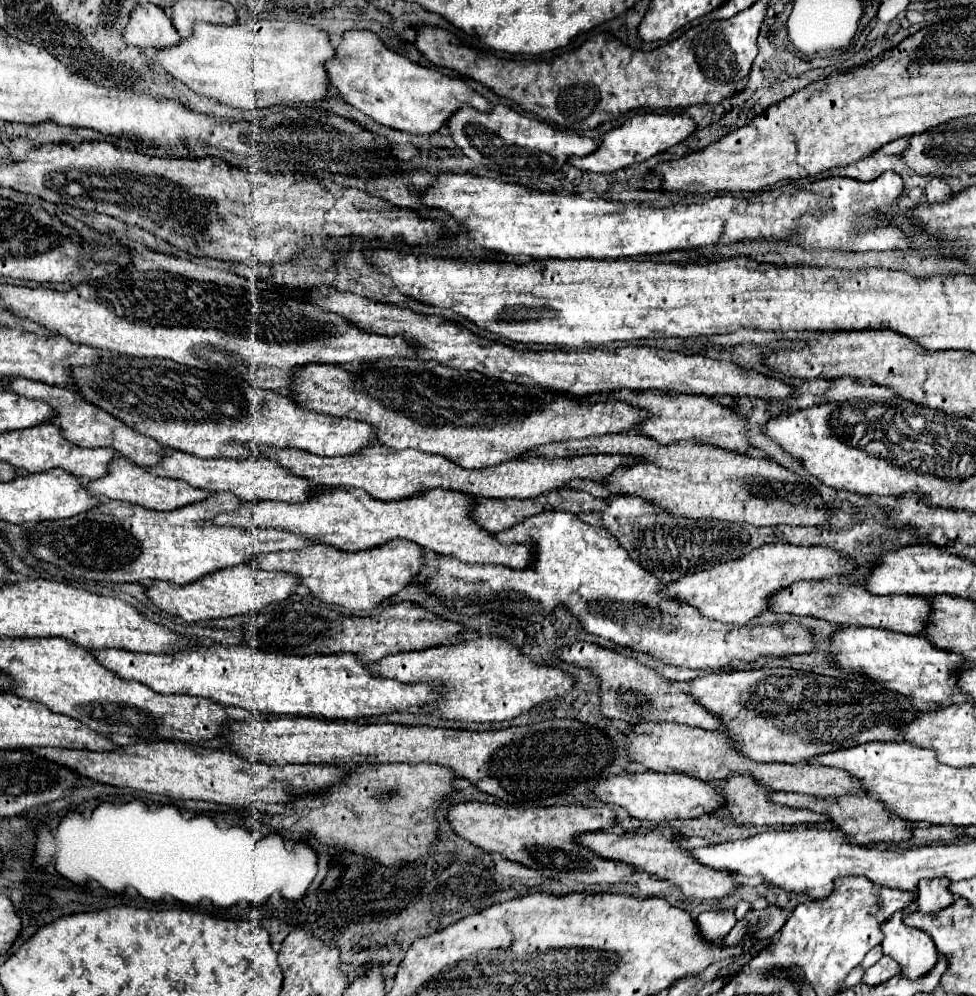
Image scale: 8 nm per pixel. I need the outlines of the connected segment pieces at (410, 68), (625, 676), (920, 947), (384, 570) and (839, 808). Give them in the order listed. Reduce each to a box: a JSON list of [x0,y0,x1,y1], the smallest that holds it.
[[325,31,491,135],[561,641,721,729],[881,899,939,979],[253,539,425,611],[771,793,913,845]]

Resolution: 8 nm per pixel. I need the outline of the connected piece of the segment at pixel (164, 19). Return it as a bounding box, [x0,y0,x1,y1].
[123,3,181,49]

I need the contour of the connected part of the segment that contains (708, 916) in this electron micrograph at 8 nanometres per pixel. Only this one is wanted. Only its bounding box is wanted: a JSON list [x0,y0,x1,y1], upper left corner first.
[697,909,737,943]

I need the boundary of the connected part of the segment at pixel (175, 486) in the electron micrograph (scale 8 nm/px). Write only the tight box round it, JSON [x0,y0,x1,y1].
[87,457,211,511]

